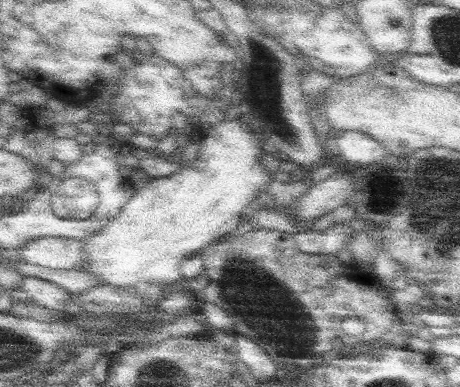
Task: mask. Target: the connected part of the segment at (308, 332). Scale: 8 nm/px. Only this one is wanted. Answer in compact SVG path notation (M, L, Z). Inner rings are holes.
M252 228L249 232L228 233L202 252L209 277L207 290L204 290L202 298L224 308L237 324L234 332L241 330L241 333L252 338L267 351L278 367L293 364L301 370L309 370L313 368L313 362L317 358L322 358L325 352L333 348L355 348L355 344L359 342L370 343L371 340L381 339L395 326L393 322L401 313L389 291L373 273L364 271L353 263L345 263L332 254L301 252L295 244L294 234L281 229ZM348 317L355 323L364 324L363 334L353 336L343 331L341 322Z

